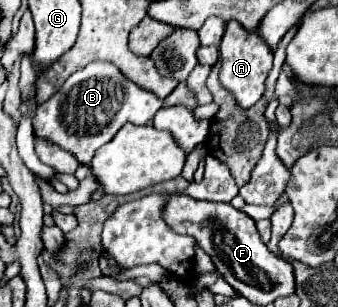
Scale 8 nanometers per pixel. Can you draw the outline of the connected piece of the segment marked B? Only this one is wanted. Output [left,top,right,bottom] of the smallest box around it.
[33,60,163,168]

